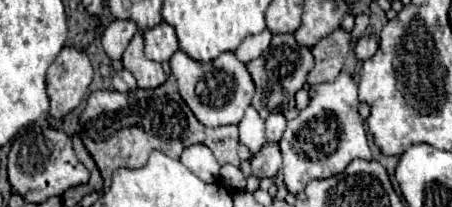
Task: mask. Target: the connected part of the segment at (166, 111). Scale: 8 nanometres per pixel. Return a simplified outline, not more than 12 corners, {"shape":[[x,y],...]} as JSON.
{"shape":[[174,76],[90,94],[78,128],[104,178],[150,152],[208,146],[240,164],[236,126],[202,126]]}

